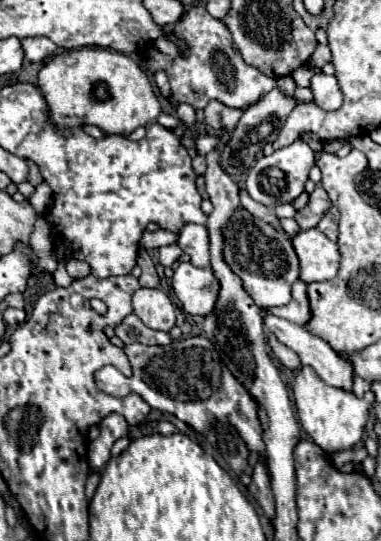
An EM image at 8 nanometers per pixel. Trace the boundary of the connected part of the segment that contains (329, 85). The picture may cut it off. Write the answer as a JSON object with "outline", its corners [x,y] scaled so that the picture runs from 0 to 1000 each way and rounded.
{"outline":[[[850,133],[824,137],[814,148],[814,166],[824,174],[824,192],[845,203],[887,203],[898,196],[898,170],[877,140]]]}

